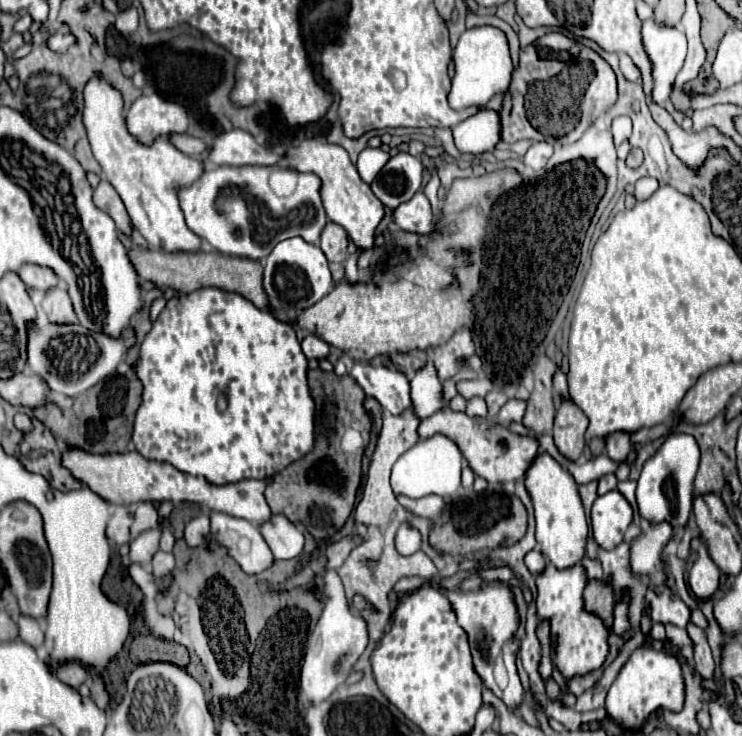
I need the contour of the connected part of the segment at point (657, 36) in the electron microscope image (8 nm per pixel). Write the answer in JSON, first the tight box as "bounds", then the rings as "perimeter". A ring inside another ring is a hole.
{"bounds":[643,19,687,105],"perimeter":[[[647,19],[643,21],[643,47],[653,65],[651,101],[663,105],[669,99],[675,75],[685,61],[687,39],[683,31],[663,27],[655,19]]]}

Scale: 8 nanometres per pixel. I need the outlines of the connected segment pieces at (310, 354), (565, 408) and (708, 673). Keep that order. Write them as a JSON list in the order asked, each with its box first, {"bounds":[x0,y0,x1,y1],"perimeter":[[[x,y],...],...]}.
[{"bounds":[301,333,329,359],"perimeter":[[[311,333],[303,337],[301,349],[303,349],[303,355],[305,355],[307,359],[323,359],[323,357],[327,357],[327,353],[329,353],[329,345],[323,343],[317,335],[311,335]]]},{"bounds":[553,399,587,459],"perimeter":[[[563,399],[557,403],[557,413],[555,413],[555,425],[553,425],[553,437],[557,449],[569,457],[577,459],[585,447],[583,433],[587,429],[587,417],[585,413],[569,399]]]},{"bounds":[685,623,715,679],"perimeter":[[[689,623],[685,629],[687,629],[687,635],[693,641],[693,649],[695,649],[695,653],[693,653],[693,657],[695,657],[695,671],[701,677],[705,677],[705,679],[713,677],[715,661],[713,661],[713,655],[711,655],[711,649],[707,645],[703,629],[697,627],[697,625],[693,625],[693,623]]]}]

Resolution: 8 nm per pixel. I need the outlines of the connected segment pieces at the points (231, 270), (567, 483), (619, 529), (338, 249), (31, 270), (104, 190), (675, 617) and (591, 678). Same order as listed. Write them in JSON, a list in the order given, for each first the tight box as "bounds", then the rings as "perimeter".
[{"bounds":[129,247,269,309],"perimeter":[[[131,247],[129,259],[135,265],[139,277],[155,283],[161,289],[175,289],[177,293],[191,293],[201,287],[219,287],[227,291],[235,291],[245,299],[253,301],[259,309],[269,309],[267,293],[263,293],[263,265],[259,261],[251,261],[247,257],[227,257],[215,251],[199,251],[199,253],[163,253],[155,249]]]},{"bounds":[525,453,587,569],"perimeter":[[[537,453],[535,461],[531,461],[525,471],[525,489],[529,491],[533,501],[537,521],[537,545],[545,559],[557,569],[579,563],[585,555],[587,519],[575,479],[549,453]]]},{"bounds":[591,491,633,549],"perimeter":[[[609,491],[597,497],[591,509],[593,537],[603,549],[613,549],[623,541],[627,527],[631,525],[633,509],[619,491]]]},{"bounds":[321,221,347,263],"perimeter":[[[329,221],[321,233],[321,249],[329,261],[335,261],[335,263],[343,261],[345,253],[347,253],[345,229],[341,225],[335,225]]]},{"bounds":[19,265,59,291],"perimeter":[[[23,265],[23,269],[19,269],[19,277],[27,287],[37,291],[47,291],[59,283],[59,277],[55,277],[51,269],[41,265]]]},{"bounds":[93,179,131,233],"perimeter":[[[101,179],[101,183],[95,187],[93,203],[115,221],[119,231],[123,231],[123,233],[131,231],[131,221],[129,221],[129,215],[125,211],[125,205],[109,181]]]},{"bounds":[647,587,689,627],"perimeter":[[[669,587],[657,589],[657,597],[647,601],[649,605],[649,617],[653,623],[673,623],[677,627],[685,627],[689,623],[689,607],[681,601],[681,597],[671,591]]]},{"bounds":[567,671,599,695],"perimeter":[[[591,671],[585,677],[575,677],[575,679],[567,681],[567,685],[573,695],[579,695],[579,693],[585,693],[587,689],[591,689],[591,685],[595,685],[595,681],[599,681],[599,675],[597,675],[597,671]]]}]

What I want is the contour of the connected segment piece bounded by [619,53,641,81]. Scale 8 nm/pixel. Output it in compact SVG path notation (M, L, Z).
M621 53L619 59L621 59L621 73L623 73L629 81L637 81L637 79L641 77L641 73L639 73L639 69L633 65L631 57L627 57L625 53Z

